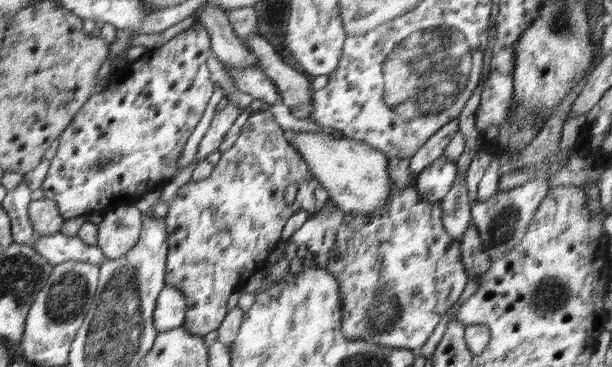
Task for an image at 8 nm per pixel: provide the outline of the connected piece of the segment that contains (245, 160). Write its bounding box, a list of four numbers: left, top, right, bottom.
[164,109,332,338]

